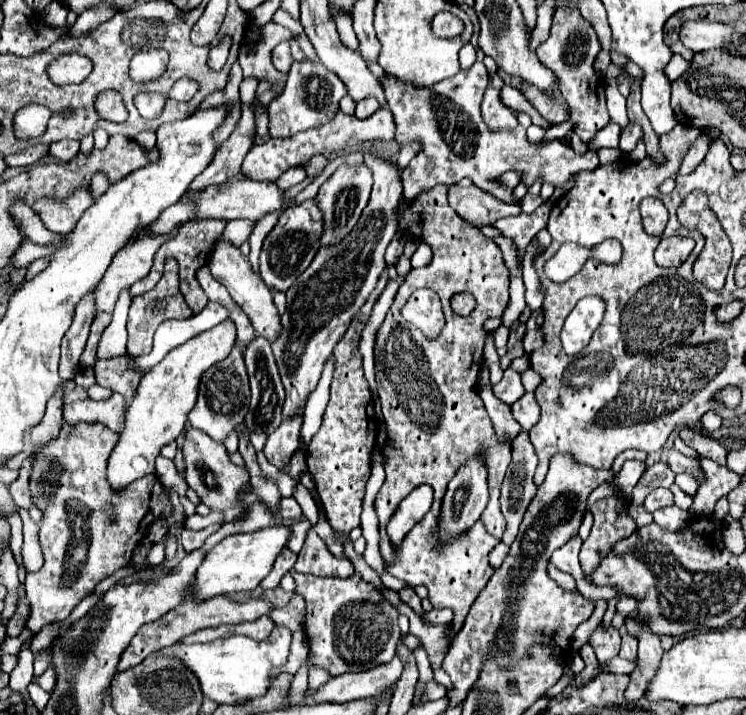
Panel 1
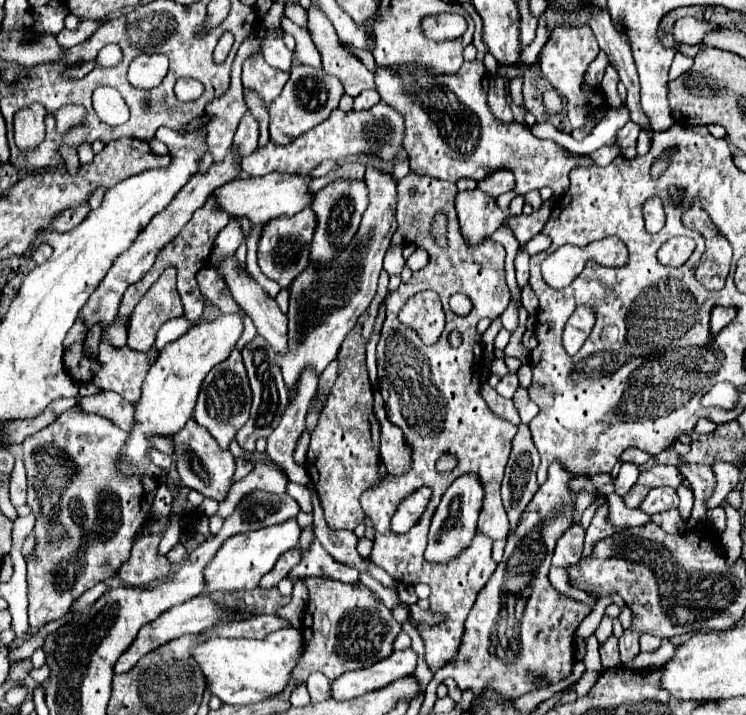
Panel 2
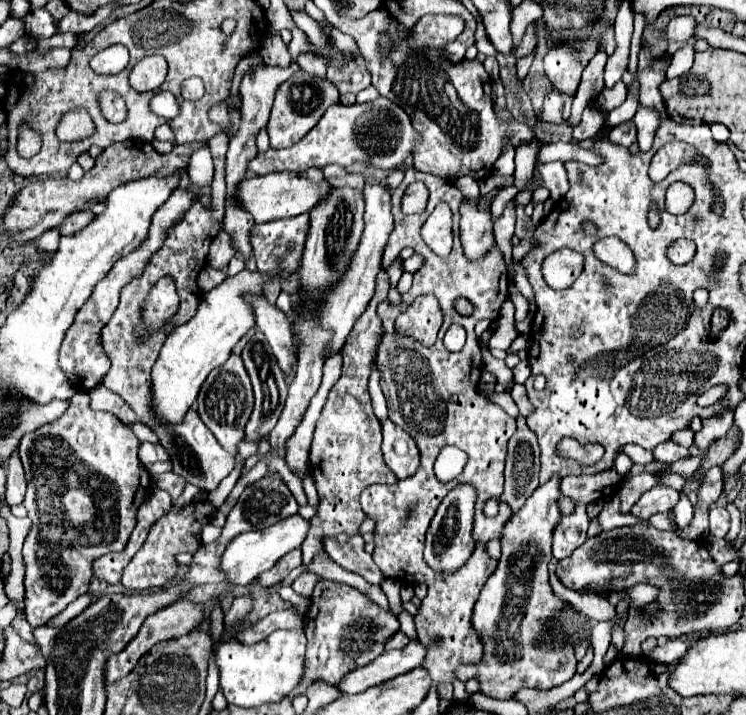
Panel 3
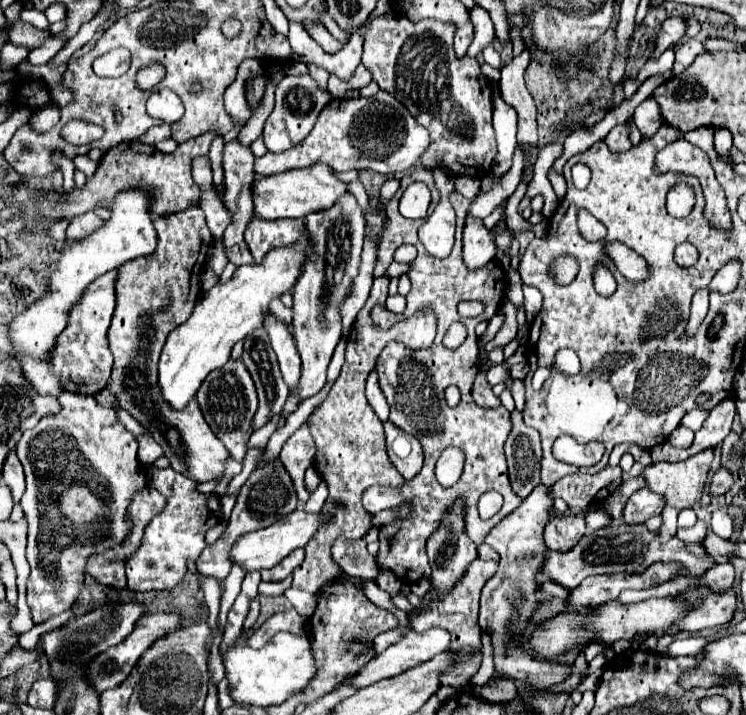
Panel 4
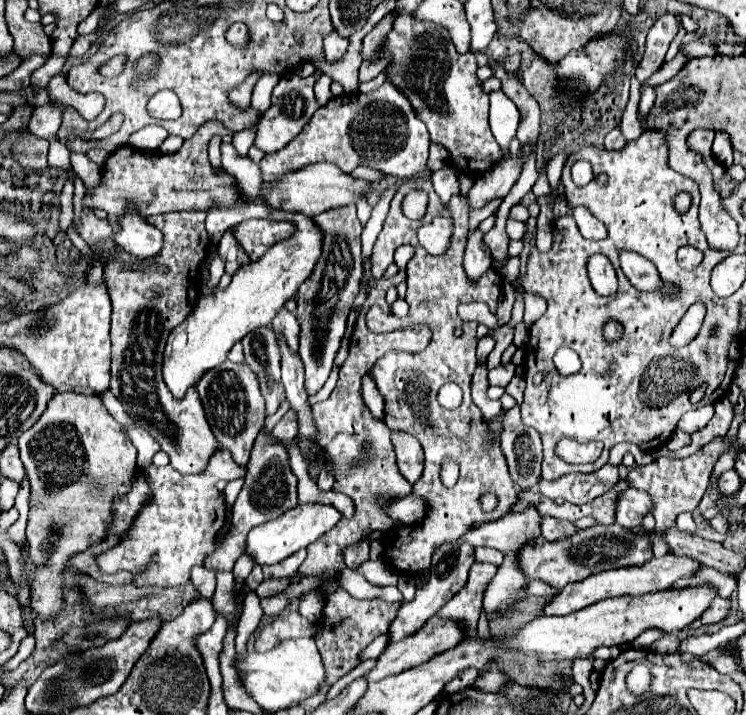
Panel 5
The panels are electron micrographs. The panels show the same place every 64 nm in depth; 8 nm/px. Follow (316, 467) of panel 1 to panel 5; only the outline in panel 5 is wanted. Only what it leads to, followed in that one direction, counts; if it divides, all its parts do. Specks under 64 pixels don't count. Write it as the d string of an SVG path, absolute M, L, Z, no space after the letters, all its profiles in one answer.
M400 270L392 278L380 278L374 282L368 298L366 298L366 306L362 306L358 320L356 320L356 328L352 332L350 338L350 350L348 350L348 358L340 368L340 378L338 384L334 388L334 392L330 394L330 398L326 402L314 404L312 406L312 418L314 418L314 426L318 430L316 434L316 442L318 446L326 452L326 470L334 476L334 492L342 492L346 496L352 498L354 502L354 518L340 518L338 524L328 530L322 538L318 538L312 546L308 546L308 556L302 562L302 566L298 568L296 576L302 578L322 578L322 582L332 580L330 574L340 574L346 566L342 562L340 552L350 546L356 544L360 540L366 540L368 534L380 530L386 532L394 526L402 526L400 522L394 522L392 518L386 516L386 504L376 506L374 498L376 496L392 496L392 502L398 498L404 498L410 494L410 482L398 472L396 466L396 458L394 458L394 450L390 444L390 430L388 426L374 418L370 414L370 410L366 408L364 400L362 400L362 376L370 372L370 368L374 366L374 362L386 354L388 350L406 350L406 352L420 352L424 350L430 340L432 340L432 330L426 324L411 324L406 328L394 330L394 332L386 332L386 334L374 334L368 330L366 326L366 312L373 305L380 306L383 311L390 313L390 308L384 304L388 288L397 286L400 282L406 280L406 270Z

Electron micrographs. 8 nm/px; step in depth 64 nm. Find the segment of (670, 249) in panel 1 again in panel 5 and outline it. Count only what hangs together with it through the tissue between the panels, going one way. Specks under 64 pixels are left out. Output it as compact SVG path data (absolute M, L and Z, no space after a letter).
M682 246L682 248L678 250L678 264L680 264L684 270L694 270L700 262L702 262L702 252L700 252L698 248Z

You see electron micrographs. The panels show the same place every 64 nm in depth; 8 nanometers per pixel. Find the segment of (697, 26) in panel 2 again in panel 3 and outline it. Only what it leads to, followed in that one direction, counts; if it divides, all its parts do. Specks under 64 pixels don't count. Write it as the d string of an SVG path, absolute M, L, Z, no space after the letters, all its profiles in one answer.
M676 16L674 20L670 20L666 36L670 42L684 44L694 38L694 30L696 30L696 20L692 16Z

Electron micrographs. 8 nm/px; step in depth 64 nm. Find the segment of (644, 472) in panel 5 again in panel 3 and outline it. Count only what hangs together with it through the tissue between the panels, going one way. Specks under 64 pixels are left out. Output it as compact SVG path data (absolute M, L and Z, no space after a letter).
M684 458L684 460L678 460L674 462L670 468L666 470L674 470L678 474L682 474L684 478L690 478L694 472L698 472L702 466L702 458Z

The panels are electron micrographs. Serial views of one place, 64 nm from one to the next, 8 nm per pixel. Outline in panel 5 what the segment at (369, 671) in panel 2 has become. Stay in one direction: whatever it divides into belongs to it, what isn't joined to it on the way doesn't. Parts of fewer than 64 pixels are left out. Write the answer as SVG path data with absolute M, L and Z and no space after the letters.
M430 618L430 622L426 622L426 626L422 626L418 632L414 632L412 636L406 636L402 642L392 642L376 660L376 666L366 674L368 682L378 682L386 676L394 676L400 674L408 668L420 666L422 662L428 662L434 654L442 654L450 648L454 648L458 642L462 642L462 626L458 626L458 622L446 622L440 618Z

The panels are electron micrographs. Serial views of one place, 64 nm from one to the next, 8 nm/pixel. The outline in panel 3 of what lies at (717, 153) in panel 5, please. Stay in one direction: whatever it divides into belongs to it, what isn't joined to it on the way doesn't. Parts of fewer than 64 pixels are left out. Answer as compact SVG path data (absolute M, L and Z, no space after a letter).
M713 123L710 125L710 129L713 135L714 140L716 142L720 142L720 144L726 144L729 137L730 132L723 124Z

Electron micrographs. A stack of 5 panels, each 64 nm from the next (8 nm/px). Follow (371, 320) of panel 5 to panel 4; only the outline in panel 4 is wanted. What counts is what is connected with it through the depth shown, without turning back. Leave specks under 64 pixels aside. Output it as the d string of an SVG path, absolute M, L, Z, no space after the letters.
M376 306L374 310L372 310L372 318L374 318L374 322L378 324L378 326L382 326L382 328L390 328L394 322L398 322L402 316L400 314L394 314L394 312L390 312L390 310L386 310L386 306Z

